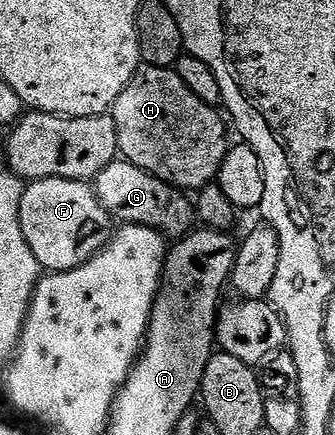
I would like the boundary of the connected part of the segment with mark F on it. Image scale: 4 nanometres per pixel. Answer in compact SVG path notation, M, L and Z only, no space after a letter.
M54 176L26 183L19 210L19 222L23 226L23 238L27 246L31 246L31 254L35 254L35 258L41 263L46 273L66 272L83 266L108 244L109 237L115 228L113 217L99 202L92 183Z

